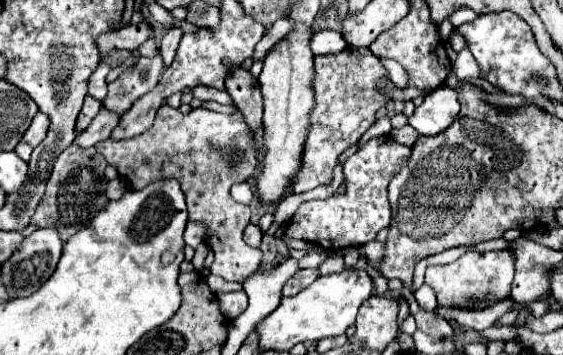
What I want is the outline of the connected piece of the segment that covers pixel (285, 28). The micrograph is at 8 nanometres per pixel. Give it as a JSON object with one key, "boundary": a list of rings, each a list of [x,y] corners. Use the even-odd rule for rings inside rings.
{"boundary":[[[282,18],[282,20],[274,22],[274,26],[258,42],[258,46],[254,50],[254,60],[262,60],[266,56],[266,52],[270,50],[270,46],[276,44],[276,42],[280,42],[282,38],[286,38],[286,34],[290,34],[292,30],[294,30],[294,22],[290,18]]]}

